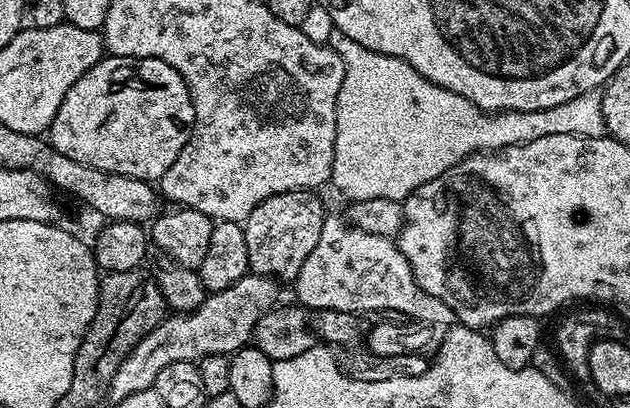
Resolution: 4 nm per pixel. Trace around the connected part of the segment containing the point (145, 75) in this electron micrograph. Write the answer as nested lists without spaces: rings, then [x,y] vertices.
[[[105,56],[71,84],[71,92],[63,96],[63,104],[59,104],[59,112],[55,112],[55,120],[48,128],[47,141],[63,152],[67,160],[153,184],[160,180],[167,168],[171,168],[171,164],[175,164],[175,156],[179,156],[183,144],[187,144],[194,124],[191,92],[183,76],[179,76],[171,64],[163,64],[158,58]]]

